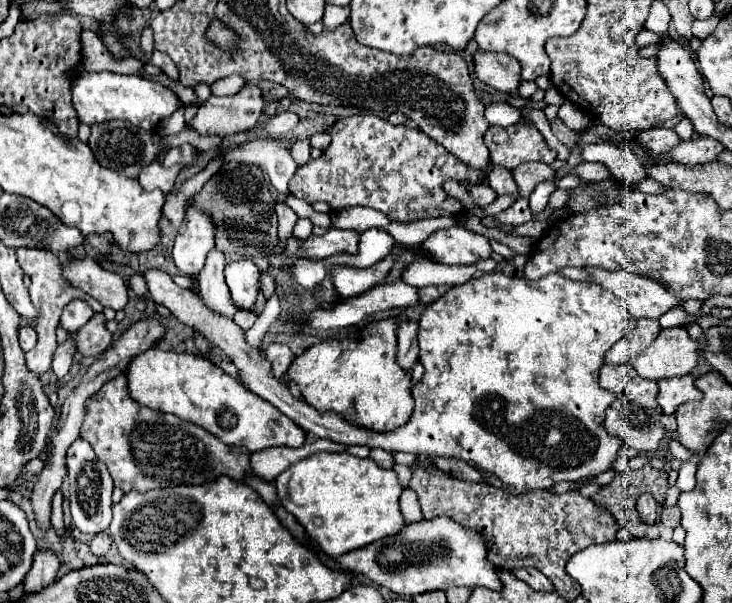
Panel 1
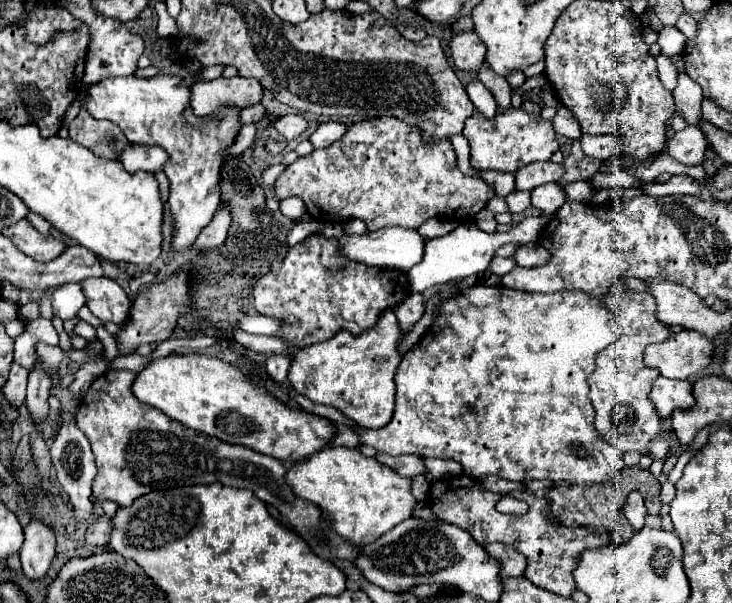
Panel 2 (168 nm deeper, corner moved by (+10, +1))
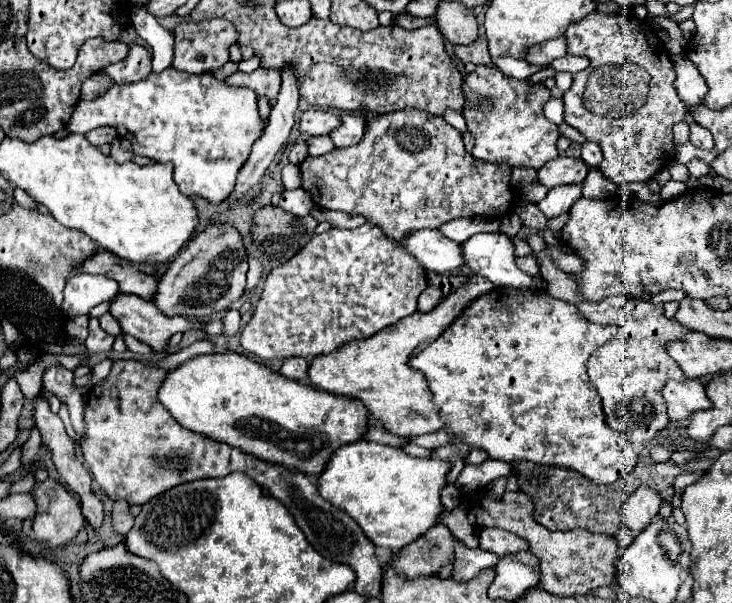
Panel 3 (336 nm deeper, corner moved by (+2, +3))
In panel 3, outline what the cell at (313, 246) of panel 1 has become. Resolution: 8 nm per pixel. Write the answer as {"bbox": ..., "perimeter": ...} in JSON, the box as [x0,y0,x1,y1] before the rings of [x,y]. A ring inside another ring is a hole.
{"bbox":[404,230,464,272],"perimeter":[[[420,230],[404,238],[404,248],[420,260],[420,264],[430,272],[452,272],[464,266],[462,246],[446,238],[440,230]]]}

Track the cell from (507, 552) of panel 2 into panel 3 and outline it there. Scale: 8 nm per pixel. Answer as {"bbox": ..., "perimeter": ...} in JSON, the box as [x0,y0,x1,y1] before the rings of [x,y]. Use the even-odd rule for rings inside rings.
{"bbox":[480,528,528,556],"perimeter":[[[482,528],[480,548],[496,552],[498,556],[506,556],[506,554],[514,554],[520,550],[528,550],[528,544],[526,540],[520,540],[518,536],[512,536],[510,532],[504,532],[500,528]]]}

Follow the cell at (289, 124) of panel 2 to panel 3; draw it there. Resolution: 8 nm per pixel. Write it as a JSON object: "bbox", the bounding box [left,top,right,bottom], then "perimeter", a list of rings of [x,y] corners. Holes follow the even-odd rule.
{"bbox":[300,110,340,136],"perimeter":[[[308,110],[302,114],[300,132],[306,136],[322,136],[330,134],[340,126],[340,116],[328,110]]]}

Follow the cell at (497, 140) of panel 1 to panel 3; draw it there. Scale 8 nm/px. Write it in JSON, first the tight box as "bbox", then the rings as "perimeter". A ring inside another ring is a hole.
{"bbox":[462,66,560,170],"perimeter":[[[476,66],[474,72],[464,76],[462,94],[462,114],[476,140],[472,150],[476,160],[538,170],[558,156],[556,140],[560,138],[560,132],[558,126],[544,116],[544,104],[550,98],[550,90],[542,82],[532,84],[530,80],[516,80],[502,74],[496,66]]]}

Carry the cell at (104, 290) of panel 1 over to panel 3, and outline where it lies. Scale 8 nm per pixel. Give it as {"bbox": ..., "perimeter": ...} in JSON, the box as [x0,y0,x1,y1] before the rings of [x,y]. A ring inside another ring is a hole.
{"bbox":[110,294,203,352],"perimeter":[[[118,294],[112,300],[110,314],[120,322],[122,332],[148,344],[154,352],[164,352],[170,336],[176,332],[200,330],[203,326],[200,320],[191,323],[182,316],[166,316],[154,302],[140,300],[140,296],[132,294]]]}

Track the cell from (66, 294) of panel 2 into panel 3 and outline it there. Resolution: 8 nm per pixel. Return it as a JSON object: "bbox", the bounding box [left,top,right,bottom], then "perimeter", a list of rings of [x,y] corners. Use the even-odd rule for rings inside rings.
{"bbox":[62,274,118,318],"perimeter":[[[72,274],[64,288],[62,310],[70,318],[88,314],[96,304],[112,300],[116,292],[118,292],[118,284],[106,276]]]}

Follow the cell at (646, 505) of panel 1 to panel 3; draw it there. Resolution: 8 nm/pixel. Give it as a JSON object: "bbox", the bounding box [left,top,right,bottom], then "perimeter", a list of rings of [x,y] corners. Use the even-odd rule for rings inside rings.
{"bbox":[622,486,662,534],"perimeter":[[[640,486],[634,494],[628,496],[628,500],[622,506],[624,526],[628,526],[634,534],[642,532],[658,514],[660,504],[662,504],[662,498],[656,490]]]}

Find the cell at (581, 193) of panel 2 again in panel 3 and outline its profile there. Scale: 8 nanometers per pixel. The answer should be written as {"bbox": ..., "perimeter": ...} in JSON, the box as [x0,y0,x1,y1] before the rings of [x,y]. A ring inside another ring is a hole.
{"bbox":[582,170,616,200],"perimeter":[[[590,170],[584,184],[582,184],[582,196],[592,200],[608,200],[616,192],[616,184],[608,180],[600,170]]]}

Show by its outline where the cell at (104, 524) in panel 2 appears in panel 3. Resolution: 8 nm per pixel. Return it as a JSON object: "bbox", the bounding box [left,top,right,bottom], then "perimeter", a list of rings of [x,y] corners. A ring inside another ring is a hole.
{"bbox":[112,500,134,536],"perimeter":[[[116,500],[112,510],[112,528],[116,534],[126,536],[134,526],[134,516],[130,512],[130,504],[126,500]]]}

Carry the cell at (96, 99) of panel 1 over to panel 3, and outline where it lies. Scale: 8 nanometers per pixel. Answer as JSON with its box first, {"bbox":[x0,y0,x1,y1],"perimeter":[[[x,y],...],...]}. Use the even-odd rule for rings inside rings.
{"bbox":[68,68,266,204],"perimeter":[[[166,68],[164,72],[150,74],[146,80],[136,84],[118,86],[114,84],[106,94],[96,100],[80,100],[68,124],[70,132],[86,134],[100,126],[112,126],[118,130],[120,138],[128,138],[134,154],[146,156],[154,162],[172,162],[174,164],[174,180],[184,194],[202,196],[214,204],[226,200],[234,186],[236,176],[244,162],[250,156],[252,144],[262,136],[266,122],[258,114],[258,96],[256,92],[240,86],[228,86],[226,82],[216,80],[212,74],[208,76],[188,76],[186,72],[176,72],[174,68]]]}

